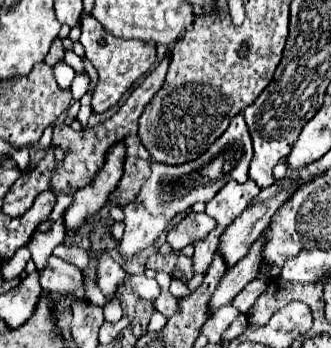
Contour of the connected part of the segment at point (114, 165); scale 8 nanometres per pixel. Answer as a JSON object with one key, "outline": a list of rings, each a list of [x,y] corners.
{"outline":[[[120,141],[118,145],[112,145],[106,151],[104,165],[96,173],[96,179],[92,179],[88,187],[82,187],[72,195],[74,203],[64,213],[64,225],[68,231],[82,227],[88,217],[96,215],[104,207],[104,203],[108,201],[108,195],[116,189],[118,181],[122,179],[124,159],[126,159],[124,141]]]}

